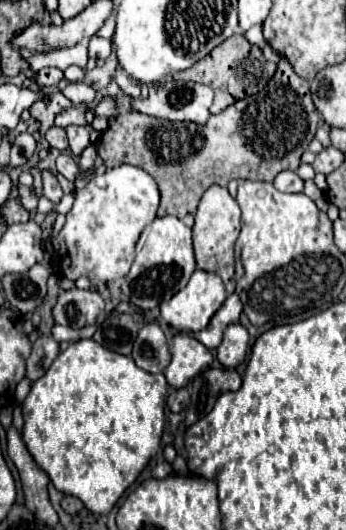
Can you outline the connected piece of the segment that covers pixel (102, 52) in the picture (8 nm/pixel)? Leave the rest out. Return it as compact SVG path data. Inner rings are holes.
M93 37L91 43L89 43L89 57L107 59L109 55L111 55L111 41L101 39L101 37Z

